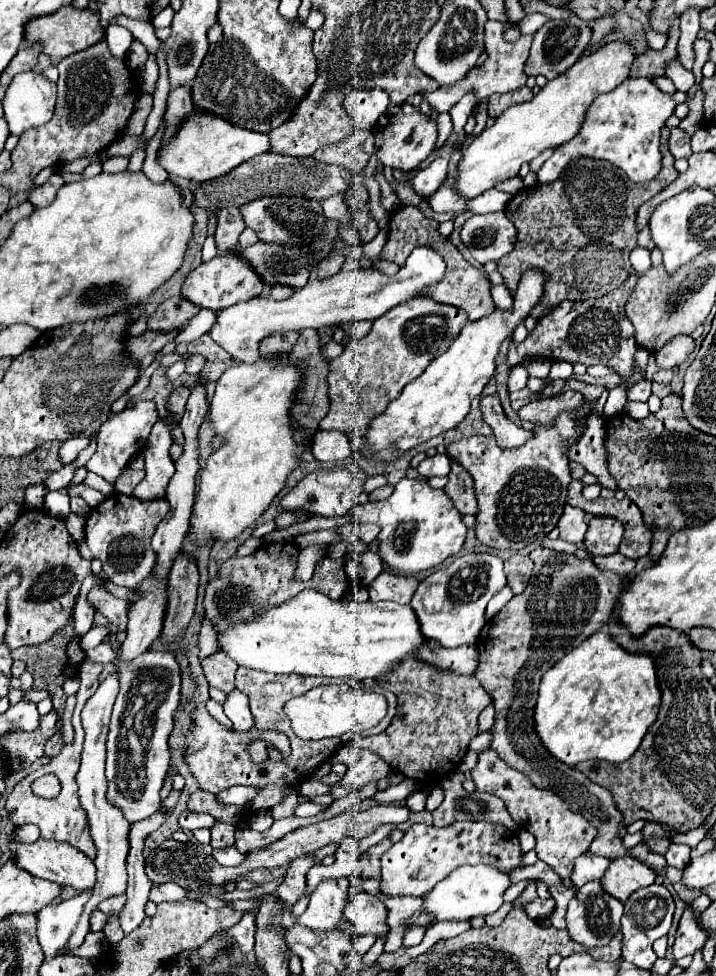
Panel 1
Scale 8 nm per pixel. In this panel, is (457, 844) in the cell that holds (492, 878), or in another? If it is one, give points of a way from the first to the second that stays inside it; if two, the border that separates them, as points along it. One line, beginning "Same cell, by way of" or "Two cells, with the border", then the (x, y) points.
Two cells, with the border (423, 898), (435, 888), (437, 883), (440, 883), (461, 865), (484, 863), (497, 866), (502, 870), (513, 871)

